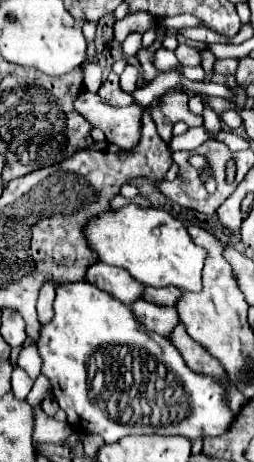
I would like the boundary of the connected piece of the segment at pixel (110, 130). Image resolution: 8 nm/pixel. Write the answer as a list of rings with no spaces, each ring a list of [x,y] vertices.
[[[84,91],[74,101],[74,109],[80,111],[84,119],[88,119],[94,127],[102,129],[108,143],[114,143],[122,149],[132,149],[140,139],[140,117],[144,107],[128,105],[128,107],[112,107],[96,93]]]

